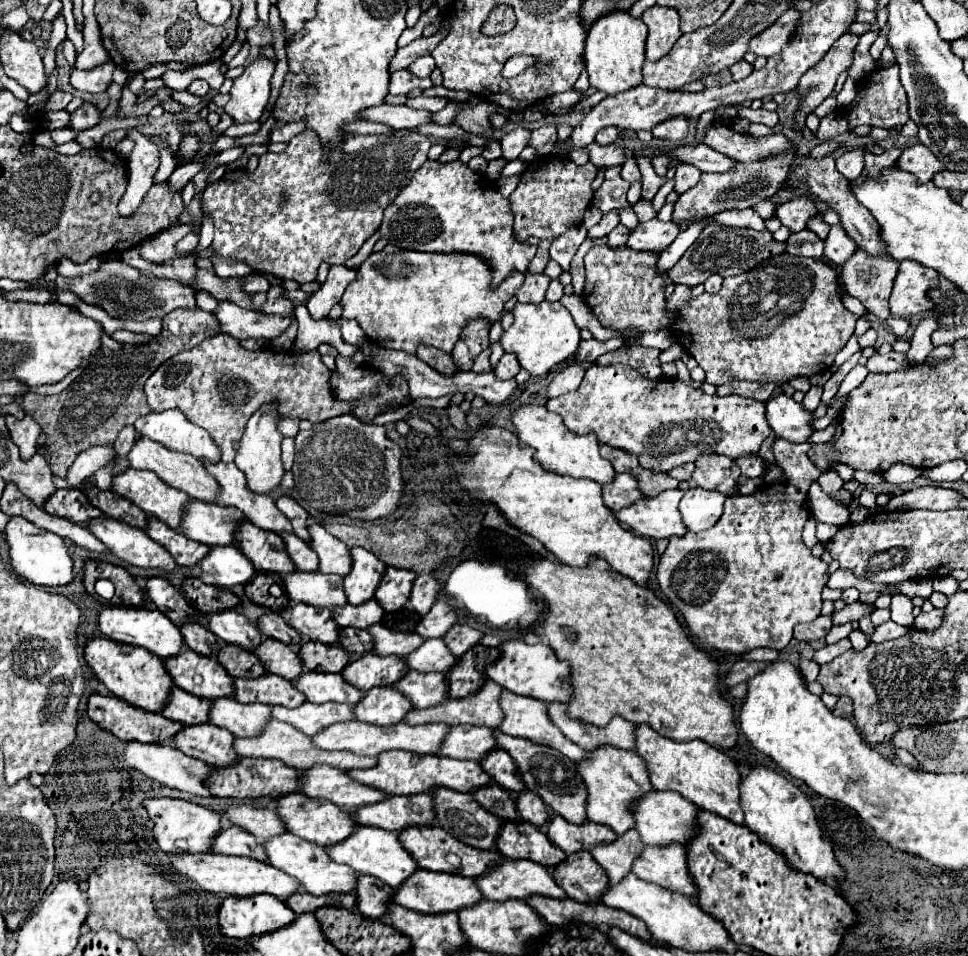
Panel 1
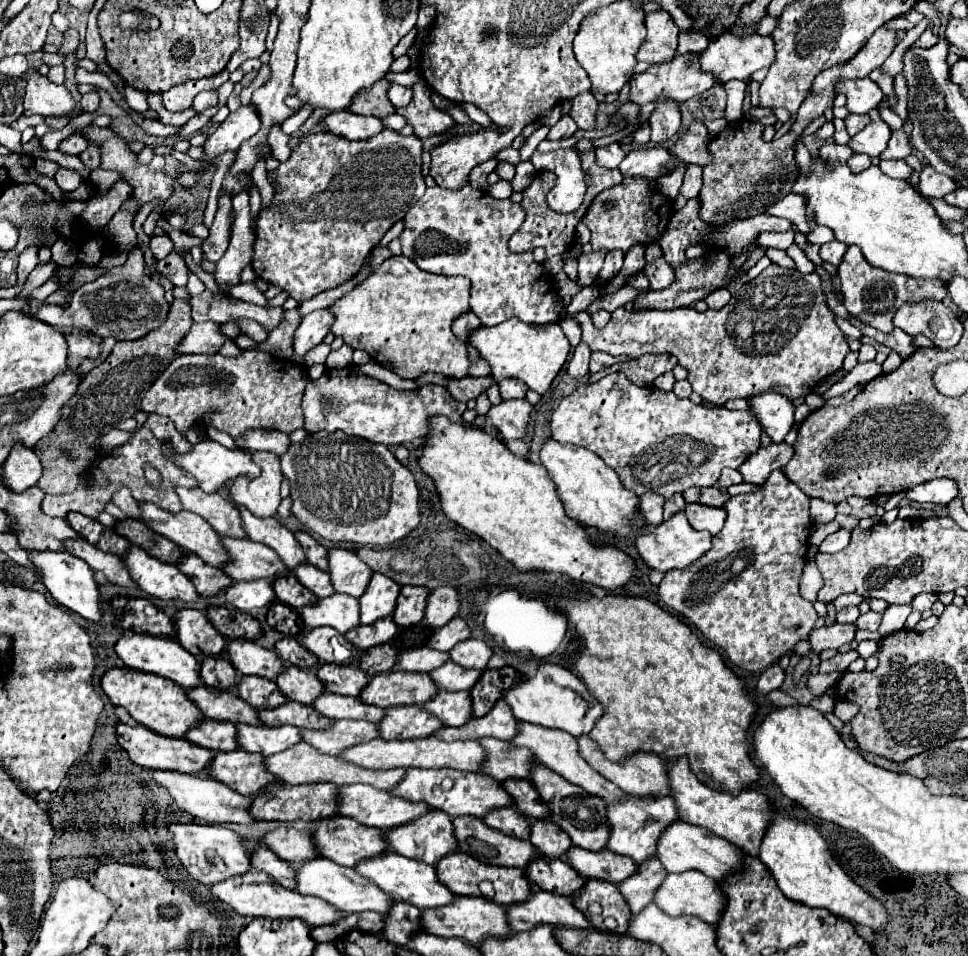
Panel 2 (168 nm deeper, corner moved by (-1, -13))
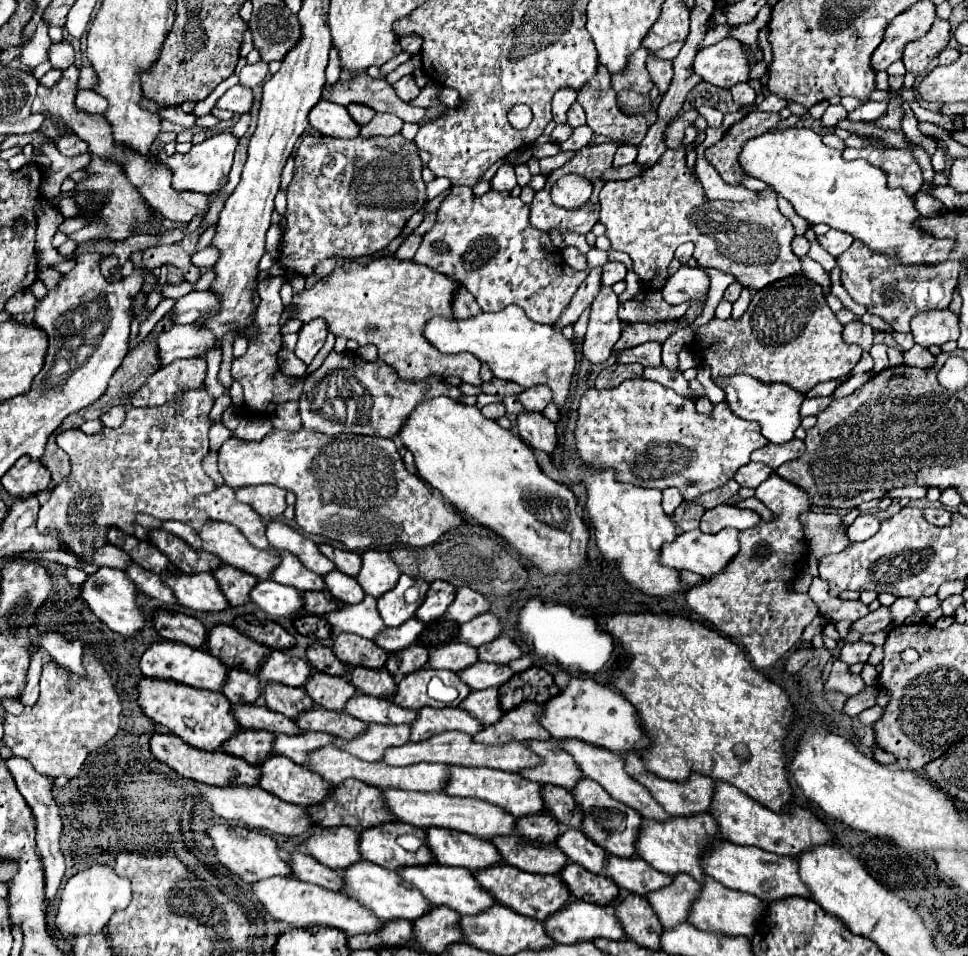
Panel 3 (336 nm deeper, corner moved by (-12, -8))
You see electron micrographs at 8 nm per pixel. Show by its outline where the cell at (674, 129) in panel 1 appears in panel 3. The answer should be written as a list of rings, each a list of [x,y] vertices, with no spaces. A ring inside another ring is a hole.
[[[652,55],[646,61],[648,73],[652,77],[652,81],[656,83],[660,95],[666,95],[670,81],[672,81],[672,61],[662,61],[662,59],[654,59]]]

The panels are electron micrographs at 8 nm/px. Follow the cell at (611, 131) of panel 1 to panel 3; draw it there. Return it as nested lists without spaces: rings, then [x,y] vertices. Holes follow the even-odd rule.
[[[622,143],[614,155],[614,167],[622,167],[622,165],[628,165],[632,161],[636,161],[636,147]]]

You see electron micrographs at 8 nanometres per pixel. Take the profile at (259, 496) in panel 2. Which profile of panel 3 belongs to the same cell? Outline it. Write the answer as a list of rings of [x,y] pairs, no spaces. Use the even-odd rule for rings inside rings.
[[[262,485],[262,487],[244,487],[236,491],[236,499],[240,503],[250,505],[264,521],[270,521],[284,513],[286,509],[286,489],[276,485]]]

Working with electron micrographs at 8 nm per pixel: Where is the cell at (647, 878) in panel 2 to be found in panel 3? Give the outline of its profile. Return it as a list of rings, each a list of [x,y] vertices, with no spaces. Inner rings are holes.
[[[676,873],[672,877],[672,885],[648,893],[646,899],[650,901],[662,927],[668,927],[668,925],[674,925],[676,921],[686,921],[688,909],[698,889],[700,885],[692,881],[688,873]]]

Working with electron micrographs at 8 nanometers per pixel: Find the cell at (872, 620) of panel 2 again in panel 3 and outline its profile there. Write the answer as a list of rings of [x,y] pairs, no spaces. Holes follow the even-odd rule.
[[[896,599],[890,605],[890,615],[892,615],[892,625],[902,625],[908,615],[916,611],[916,603],[912,599]]]

